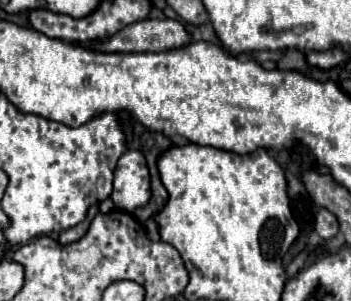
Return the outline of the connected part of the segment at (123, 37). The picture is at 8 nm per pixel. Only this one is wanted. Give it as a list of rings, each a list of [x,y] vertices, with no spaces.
[[[143,19],[127,25],[103,43],[83,43],[99,51],[119,53],[159,53],[179,49],[191,43],[191,33],[175,19]]]

